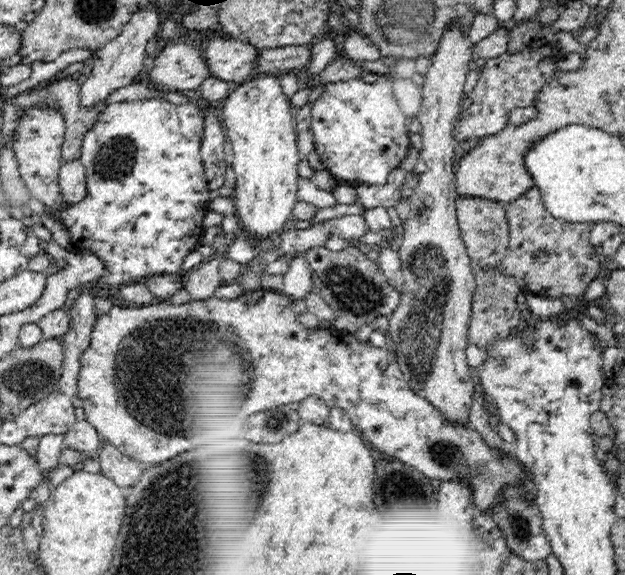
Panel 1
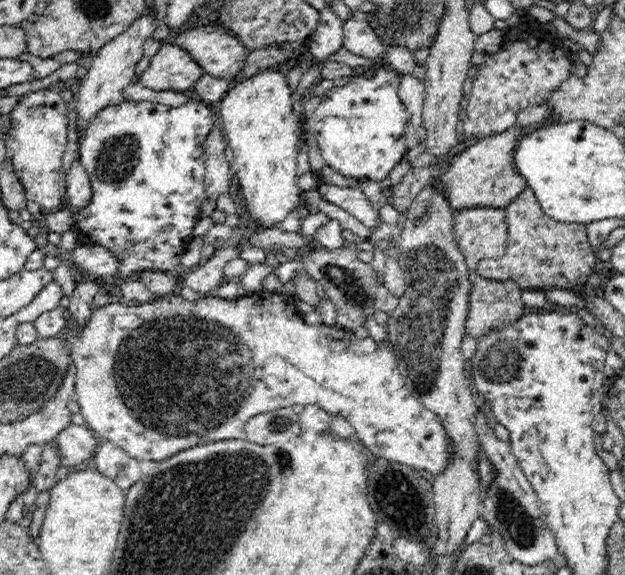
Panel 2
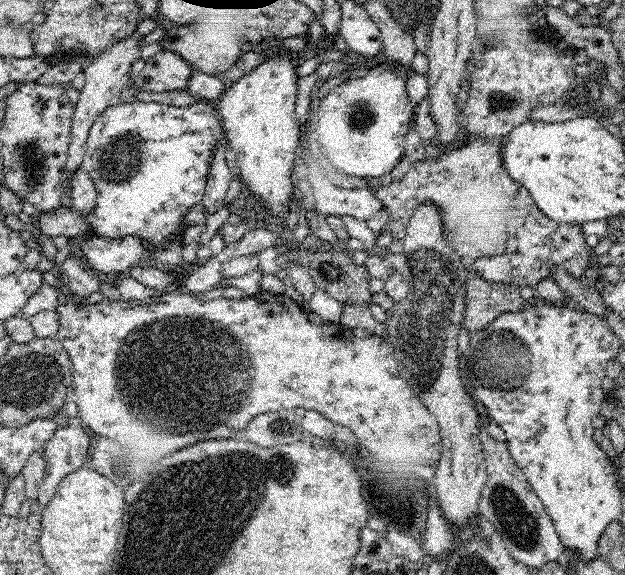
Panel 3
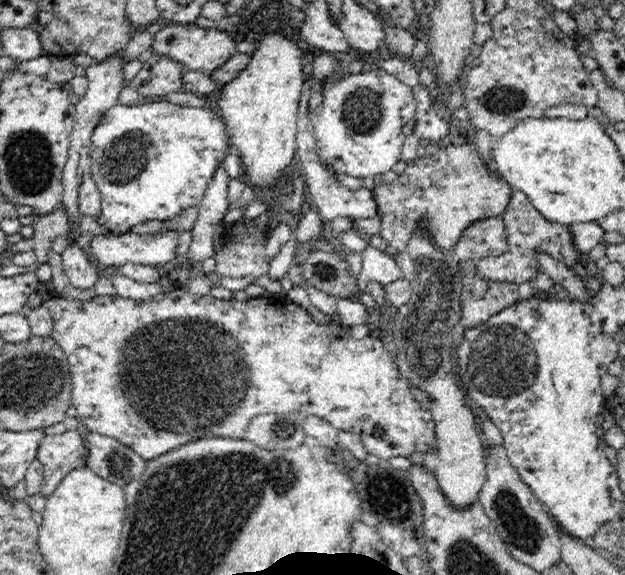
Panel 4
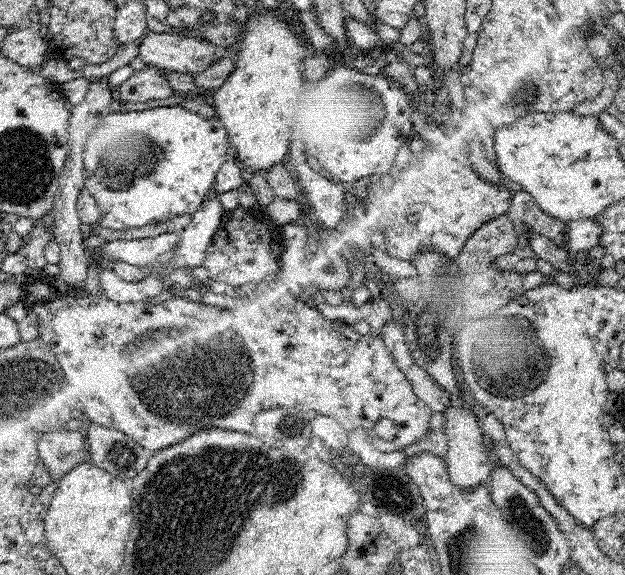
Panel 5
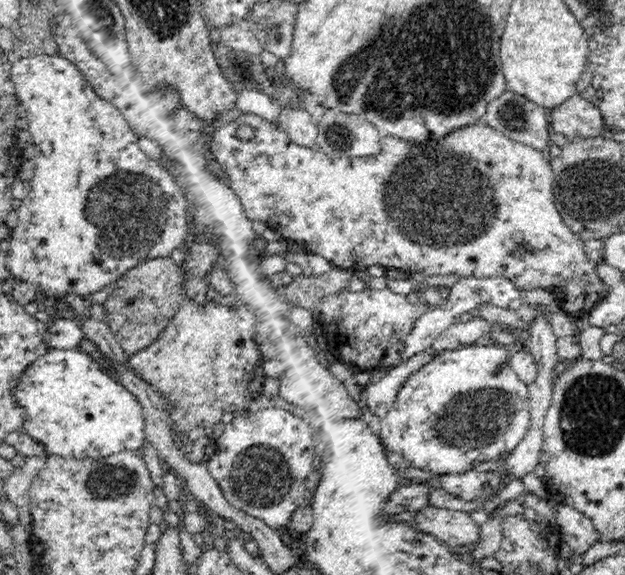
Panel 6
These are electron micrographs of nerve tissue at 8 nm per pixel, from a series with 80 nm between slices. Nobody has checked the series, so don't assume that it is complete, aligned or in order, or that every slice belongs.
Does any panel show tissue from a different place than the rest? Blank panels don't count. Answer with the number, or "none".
none

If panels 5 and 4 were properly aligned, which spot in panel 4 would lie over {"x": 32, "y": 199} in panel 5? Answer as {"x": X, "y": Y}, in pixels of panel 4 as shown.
{"x": 38, "y": 194}

